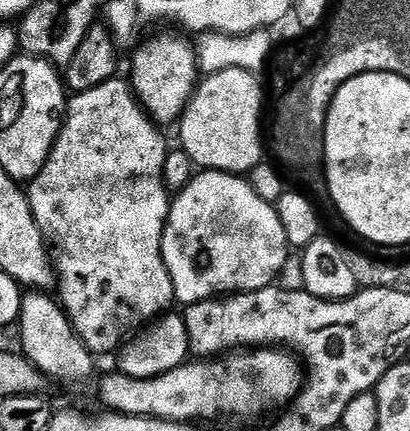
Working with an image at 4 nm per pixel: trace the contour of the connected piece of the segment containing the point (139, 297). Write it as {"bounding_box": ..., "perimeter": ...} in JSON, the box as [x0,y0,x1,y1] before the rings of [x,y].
{"bounding_box":[27,76,174,355],"perimeter":[[[114,76],[109,82],[99,84],[99,88],[91,88],[82,94],[73,94],[68,99],[65,117],[61,124],[61,131],[57,133],[55,144],[51,148],[49,158],[43,164],[33,181],[28,183],[27,197],[29,207],[39,224],[39,232],[45,238],[45,244],[49,247],[53,269],[55,271],[56,281],[61,286],[60,305],[69,316],[69,321],[81,335],[85,346],[94,355],[111,355],[130,337],[134,332],[148,326],[154,319],[158,319],[170,309],[169,305],[174,305],[173,281],[167,272],[167,264],[161,255],[161,245],[163,244],[163,232],[165,223],[169,221],[169,208],[171,205],[171,195],[165,189],[163,180],[163,164],[167,153],[165,138],[160,134],[158,123],[154,122],[148,114],[145,113],[144,106],[137,100],[133,92],[132,85],[128,81],[120,82],[120,77]]]}

